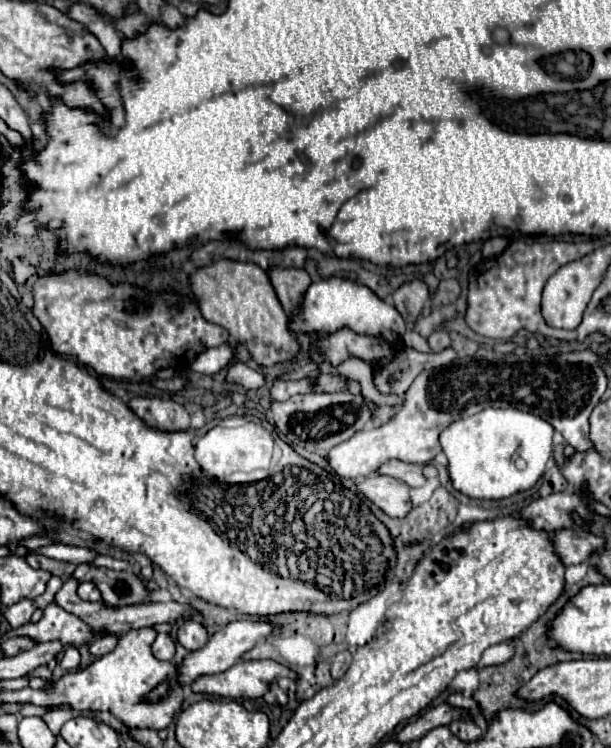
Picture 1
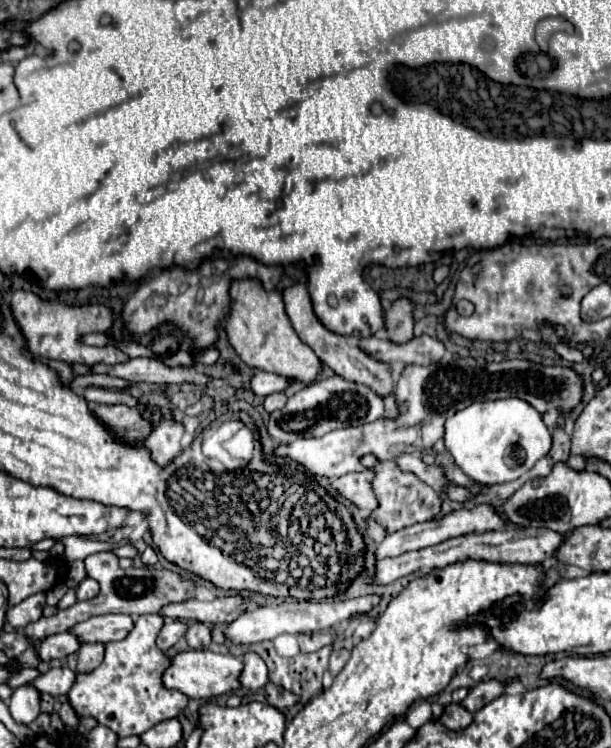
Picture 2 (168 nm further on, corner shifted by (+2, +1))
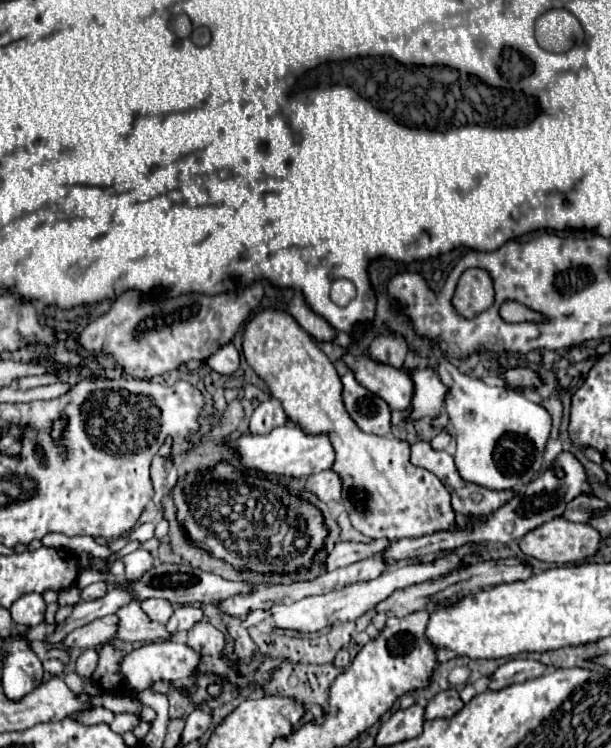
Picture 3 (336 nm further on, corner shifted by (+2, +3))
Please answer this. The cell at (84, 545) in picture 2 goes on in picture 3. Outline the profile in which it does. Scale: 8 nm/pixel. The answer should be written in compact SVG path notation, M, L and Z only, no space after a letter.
M144 523L144 525L140 525L140 527L136 527L132 533L130 533L130 539L134 541L134 539L138 539L140 543L144 543L144 541L148 541L148 539L152 539L154 537L154 523Z

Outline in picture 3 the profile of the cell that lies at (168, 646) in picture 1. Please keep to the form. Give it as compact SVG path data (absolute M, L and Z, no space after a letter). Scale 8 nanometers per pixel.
M180 605L174 609L174 615L168 621L168 631L174 635L184 635L188 629L192 629L202 619L204 619L202 609L194 605Z

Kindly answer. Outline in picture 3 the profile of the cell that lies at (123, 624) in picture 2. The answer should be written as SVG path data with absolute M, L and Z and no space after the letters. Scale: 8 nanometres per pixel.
M132 601L130 605L118 609L118 633L116 637L130 643L144 643L156 639L172 639L164 623L156 623L148 619L148 615L140 609L140 603Z

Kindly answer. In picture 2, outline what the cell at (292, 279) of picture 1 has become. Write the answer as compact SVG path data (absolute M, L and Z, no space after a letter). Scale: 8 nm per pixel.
M296 283L296 285L288 287L288 289L284 289L282 297L284 297L284 305L286 305L286 315L290 317L290 323L292 323L294 331L296 331L296 335L318 355L318 359L324 365L328 365L332 371L336 371L340 377L344 377L348 381L368 385L378 395L388 395L392 391L392 367L388 363L380 363L380 361L372 359L358 345L352 347L348 337L328 331L314 315L310 295L308 295L308 287L304 283Z

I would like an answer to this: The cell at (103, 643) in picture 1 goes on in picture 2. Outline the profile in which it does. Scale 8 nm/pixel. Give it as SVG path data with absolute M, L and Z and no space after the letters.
M84 643L78 651L78 671L92 671L104 659L104 645L102 643Z

